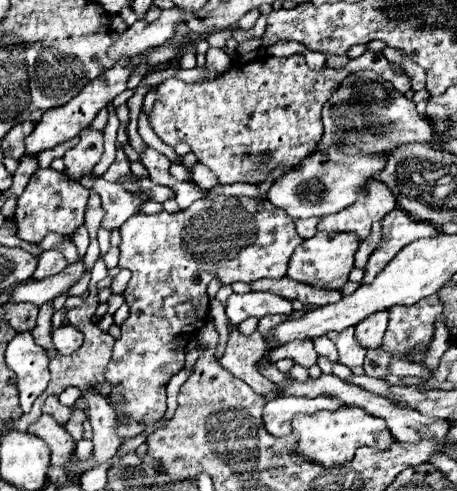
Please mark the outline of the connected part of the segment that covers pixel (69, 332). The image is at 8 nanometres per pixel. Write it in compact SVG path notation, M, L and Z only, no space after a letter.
M68 324L68 326L60 326L52 332L52 342L60 354L72 354L72 352L76 352L76 348L80 348L84 338L78 328Z

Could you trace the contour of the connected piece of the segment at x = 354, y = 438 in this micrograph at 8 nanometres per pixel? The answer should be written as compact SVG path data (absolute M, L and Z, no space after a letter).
M338 408L338 410L322 410L314 414L298 414L292 418L292 436L296 438L296 454L300 458L310 460L312 464L320 466L336 466L346 460L352 460L354 452L360 446L372 448L388 448L392 444L392 434L382 418L368 416L360 408Z

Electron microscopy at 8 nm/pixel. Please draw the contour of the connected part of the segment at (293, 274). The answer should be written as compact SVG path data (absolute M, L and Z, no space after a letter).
M318 232L316 236L304 240L292 254L288 272L286 276L304 284L310 284L314 288L330 288L330 290L340 290L346 280L350 270L354 268L354 252L358 248L358 240L352 234L334 234L334 232Z

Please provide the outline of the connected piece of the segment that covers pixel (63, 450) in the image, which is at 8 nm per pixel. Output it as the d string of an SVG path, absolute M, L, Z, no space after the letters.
M42 414L36 422L32 422L28 426L28 430L32 430L34 436L40 436L48 444L52 464L62 466L62 468L68 466L68 462L72 460L76 442L72 440L72 436L66 432L66 428L62 424L58 424L52 416Z

